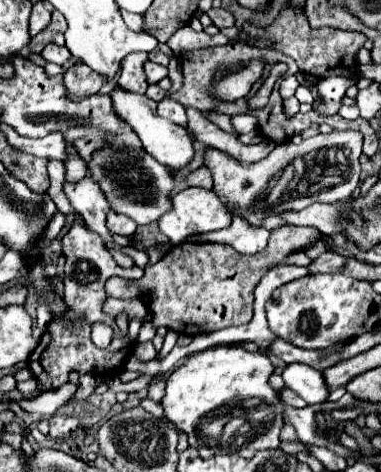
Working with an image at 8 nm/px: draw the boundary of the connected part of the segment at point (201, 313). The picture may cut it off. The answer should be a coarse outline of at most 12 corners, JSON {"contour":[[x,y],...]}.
{"contour":[[280,227],[264,251],[180,243],[118,299],[152,297],[154,327],[210,333],[252,319],[254,287],[320,239]]}

